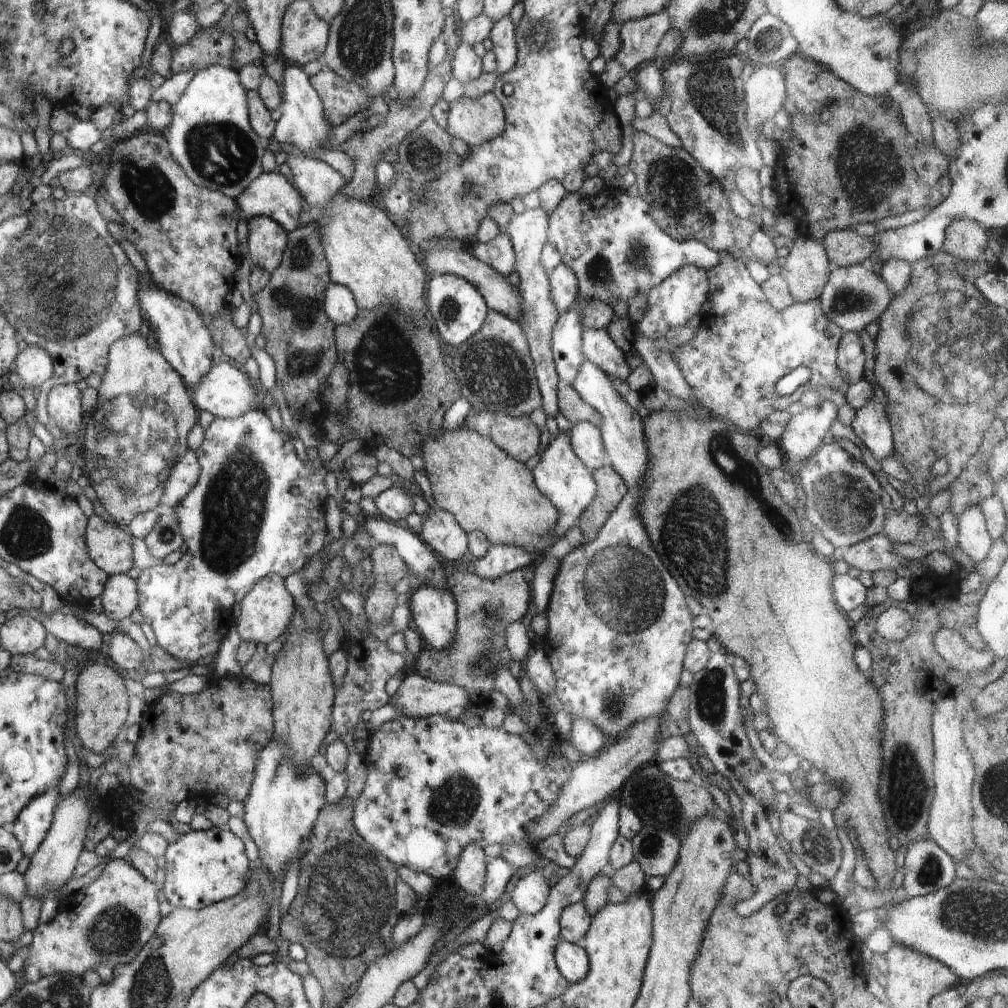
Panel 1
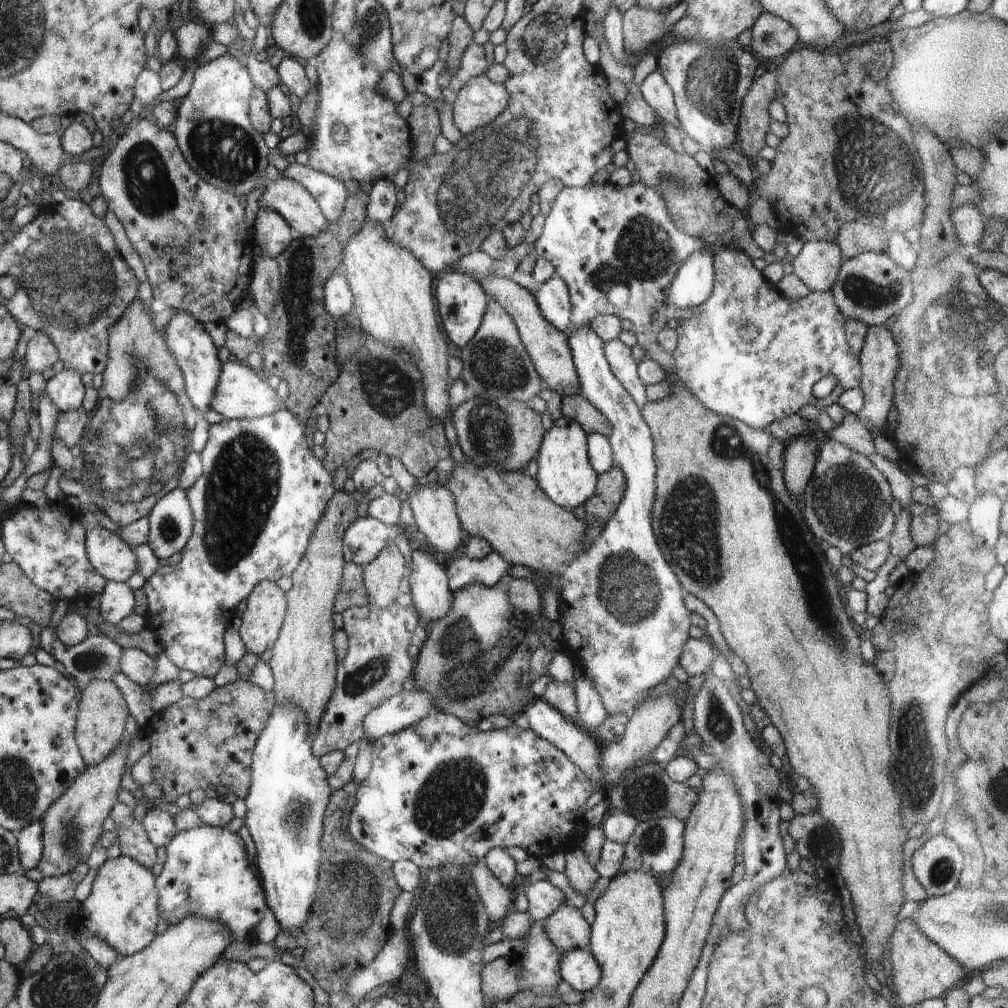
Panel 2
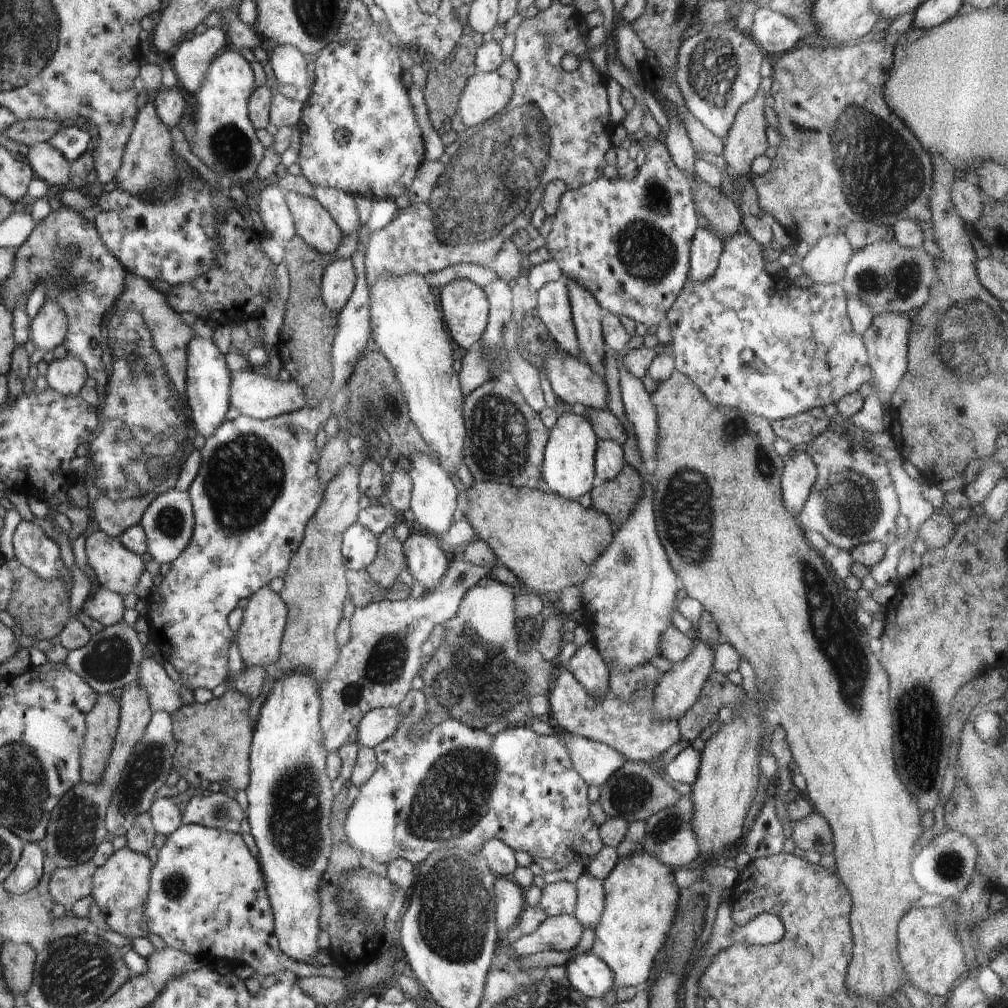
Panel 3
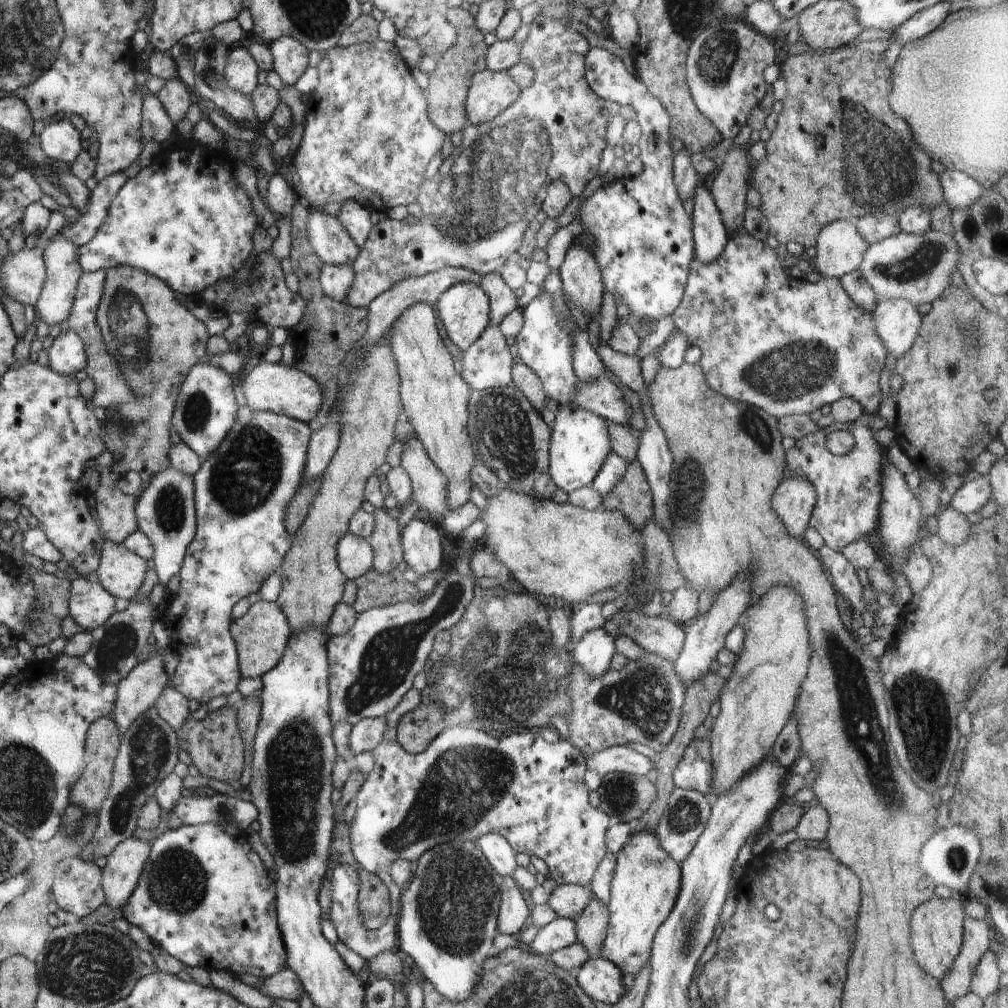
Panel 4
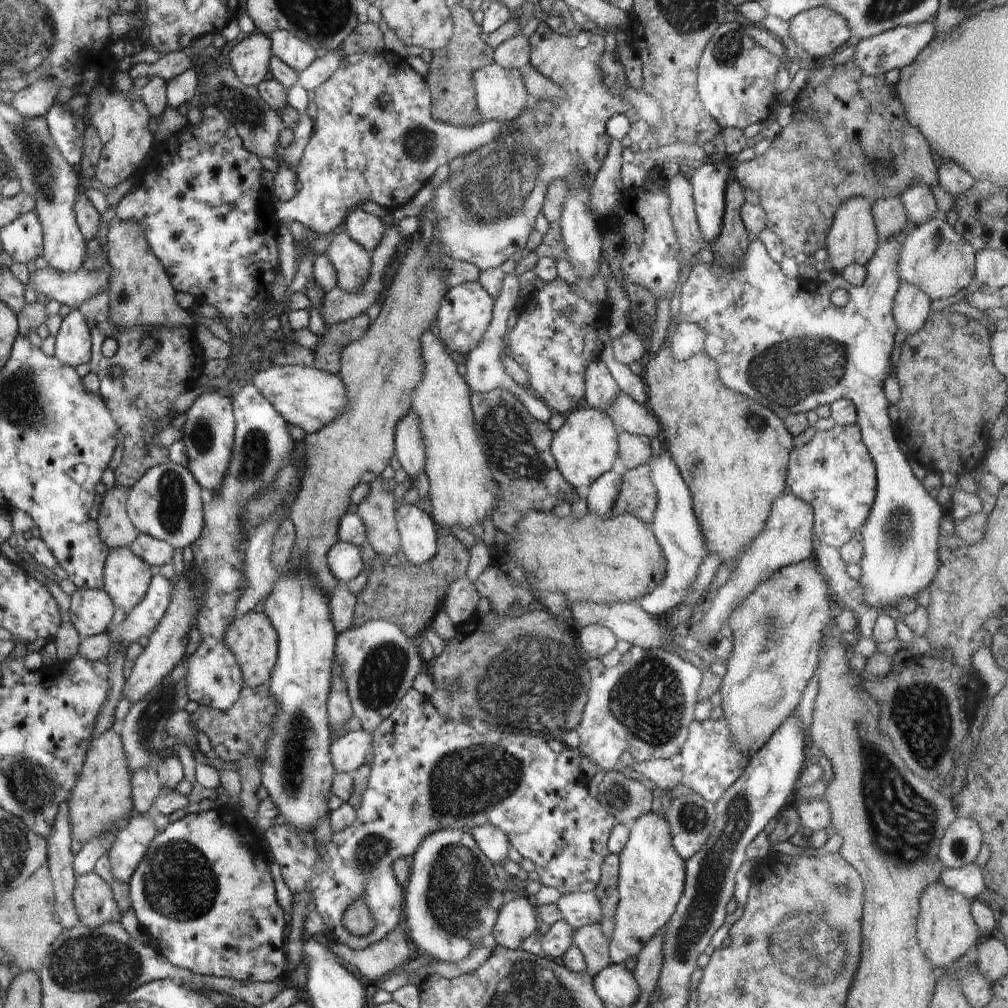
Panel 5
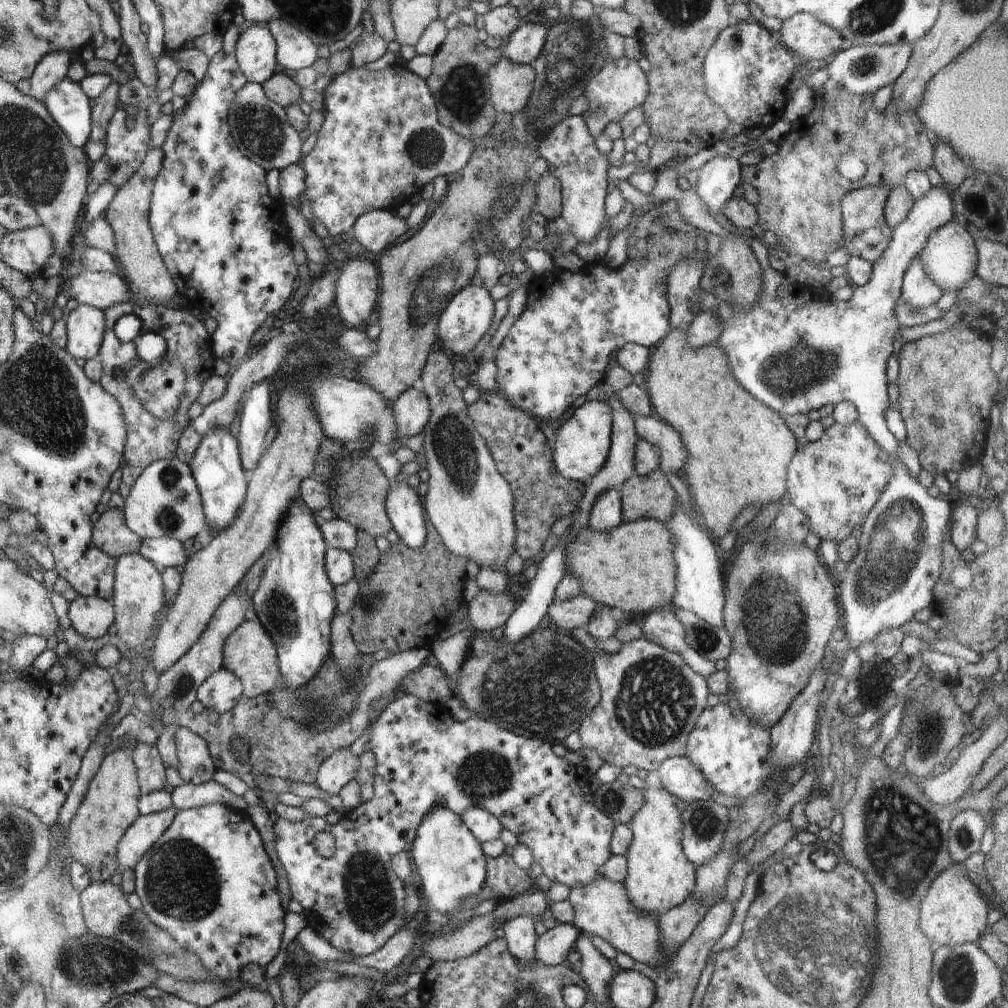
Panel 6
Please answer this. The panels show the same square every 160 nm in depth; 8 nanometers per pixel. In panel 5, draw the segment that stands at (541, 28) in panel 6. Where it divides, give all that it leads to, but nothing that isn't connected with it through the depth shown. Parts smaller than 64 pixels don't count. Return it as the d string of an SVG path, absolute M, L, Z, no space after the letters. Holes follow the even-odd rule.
M523 33L512 36L494 50L494 64L508 70L521 70L530 61L529 38Z

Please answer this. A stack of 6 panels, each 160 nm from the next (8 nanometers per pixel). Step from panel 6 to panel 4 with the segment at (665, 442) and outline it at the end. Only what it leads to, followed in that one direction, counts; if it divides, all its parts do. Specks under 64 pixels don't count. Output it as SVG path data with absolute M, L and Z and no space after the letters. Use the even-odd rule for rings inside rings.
M607 377L590 385L582 383L581 388L574 392L571 405L592 412L614 425L629 425L633 413L621 388Z

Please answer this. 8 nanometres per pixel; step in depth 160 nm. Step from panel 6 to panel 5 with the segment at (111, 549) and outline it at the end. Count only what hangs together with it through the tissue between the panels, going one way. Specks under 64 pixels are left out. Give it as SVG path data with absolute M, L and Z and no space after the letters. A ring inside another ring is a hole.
M113 486L100 498L98 526L109 549L130 547L138 536L127 512L129 490L124 486Z

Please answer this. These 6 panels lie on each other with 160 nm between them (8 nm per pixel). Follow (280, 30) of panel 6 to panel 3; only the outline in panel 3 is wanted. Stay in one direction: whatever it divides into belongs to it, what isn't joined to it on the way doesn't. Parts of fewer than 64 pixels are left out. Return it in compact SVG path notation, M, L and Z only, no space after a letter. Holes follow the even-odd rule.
M272 45L269 61L279 83L295 86L298 92L310 92L307 63L295 46Z

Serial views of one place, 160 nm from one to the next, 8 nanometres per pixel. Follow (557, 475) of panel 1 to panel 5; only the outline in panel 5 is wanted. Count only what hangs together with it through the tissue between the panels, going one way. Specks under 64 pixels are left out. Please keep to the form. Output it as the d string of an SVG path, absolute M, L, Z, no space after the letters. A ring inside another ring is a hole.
M580 406L570 413L564 424L553 432L550 450L562 478L577 491L586 492L600 474L612 470L618 455L617 434L614 422L604 411Z

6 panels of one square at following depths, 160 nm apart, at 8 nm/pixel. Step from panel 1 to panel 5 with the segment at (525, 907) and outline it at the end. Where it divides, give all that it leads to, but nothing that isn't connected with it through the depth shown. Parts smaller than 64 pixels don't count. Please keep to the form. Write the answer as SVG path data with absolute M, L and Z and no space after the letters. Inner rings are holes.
M593 892L562 893L556 900L556 906L573 931L601 921L602 906Z

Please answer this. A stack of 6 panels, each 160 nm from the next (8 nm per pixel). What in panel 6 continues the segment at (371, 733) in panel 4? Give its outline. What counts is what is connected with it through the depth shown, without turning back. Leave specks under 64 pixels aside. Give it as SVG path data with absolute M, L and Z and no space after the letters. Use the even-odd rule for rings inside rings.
M350 746L344 750L340 748L337 752L332 752L330 757L320 764L316 786L328 796L337 796L350 780L356 778L359 760L360 758L352 753Z

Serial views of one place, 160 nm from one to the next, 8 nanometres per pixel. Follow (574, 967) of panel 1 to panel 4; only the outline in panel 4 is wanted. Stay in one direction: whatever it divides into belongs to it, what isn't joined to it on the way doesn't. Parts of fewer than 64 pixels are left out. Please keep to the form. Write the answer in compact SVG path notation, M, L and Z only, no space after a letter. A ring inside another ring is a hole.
M603 957L589 958L575 973L575 978L592 1001L614 1005L626 992L623 974Z

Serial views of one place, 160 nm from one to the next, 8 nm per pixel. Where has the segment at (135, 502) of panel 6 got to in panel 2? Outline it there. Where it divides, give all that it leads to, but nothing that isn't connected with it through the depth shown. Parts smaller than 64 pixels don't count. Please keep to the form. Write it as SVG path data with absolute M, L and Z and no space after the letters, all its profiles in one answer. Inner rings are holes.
M176 487L166 496L160 497L155 501L155 507L147 516L149 520L149 539L147 545L152 552L160 559L166 560L176 552L182 552L182 549L189 541L193 533L194 517L191 511L187 494L180 487Z

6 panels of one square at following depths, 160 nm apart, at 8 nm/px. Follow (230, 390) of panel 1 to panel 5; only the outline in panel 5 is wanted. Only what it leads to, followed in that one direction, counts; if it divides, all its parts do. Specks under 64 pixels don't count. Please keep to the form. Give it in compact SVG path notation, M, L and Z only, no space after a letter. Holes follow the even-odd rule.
M271 364L270 368L258 371L251 381L250 384L275 407L288 425L301 428L307 434L317 432L346 408L346 388L340 377L313 367Z

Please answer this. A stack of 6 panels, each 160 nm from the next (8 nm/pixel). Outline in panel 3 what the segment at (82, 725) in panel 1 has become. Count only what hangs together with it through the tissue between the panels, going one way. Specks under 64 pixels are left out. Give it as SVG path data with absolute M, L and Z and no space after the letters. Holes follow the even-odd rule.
M110 693L101 694L97 704L90 710L90 734L85 734L86 750L82 750L82 780L85 783L97 783L108 768L108 758L112 758L114 736L120 726L120 698L114 698Z

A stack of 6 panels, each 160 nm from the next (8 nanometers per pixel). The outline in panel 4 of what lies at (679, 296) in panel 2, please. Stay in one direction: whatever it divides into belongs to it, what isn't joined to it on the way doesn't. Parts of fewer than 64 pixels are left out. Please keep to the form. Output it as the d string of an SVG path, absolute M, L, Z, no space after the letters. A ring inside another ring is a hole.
M698 187L695 190L690 216L695 259L704 263L714 261L724 251L729 235L710 189Z

